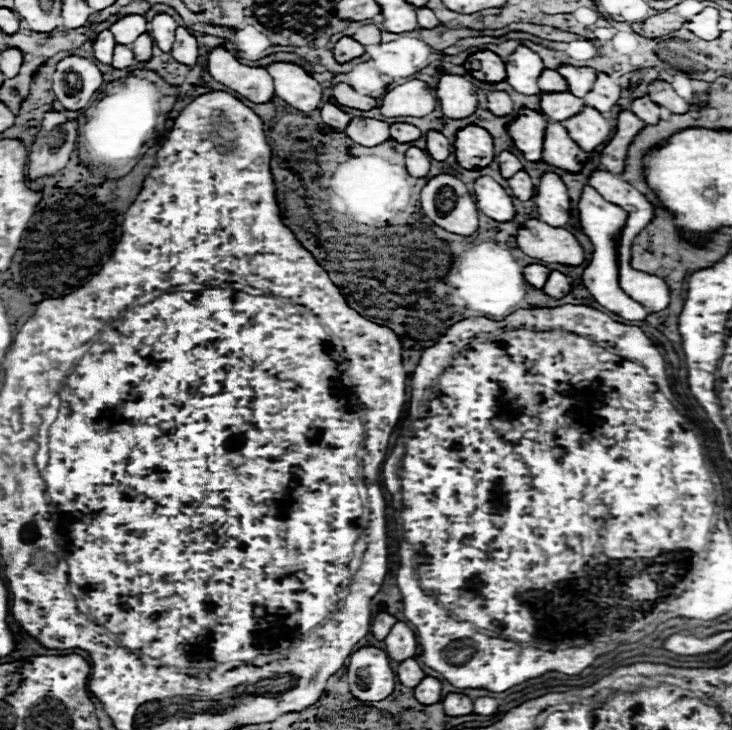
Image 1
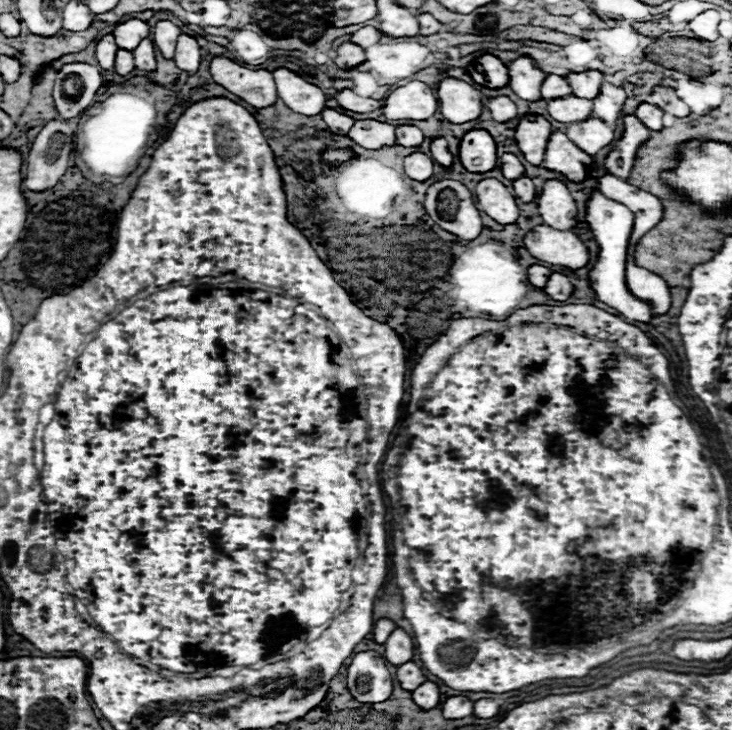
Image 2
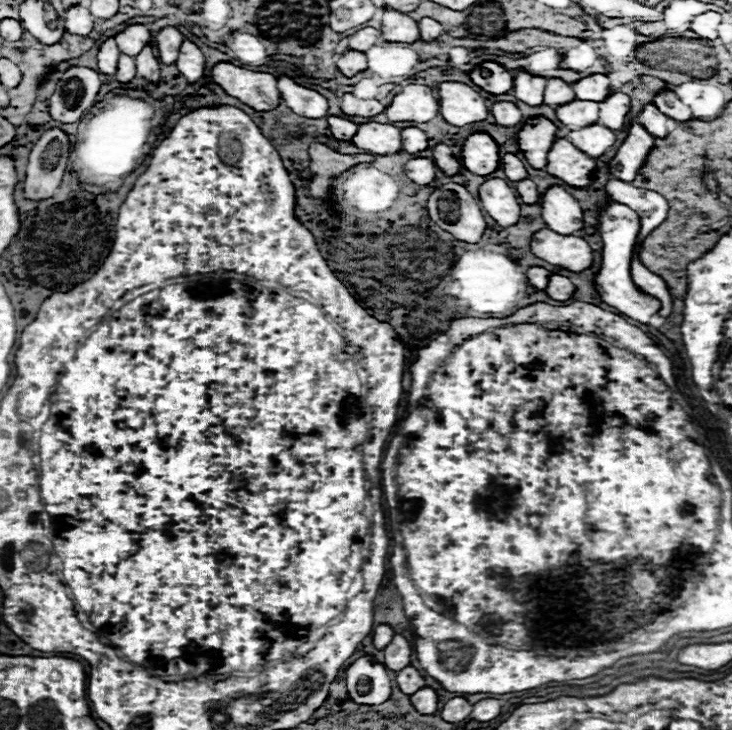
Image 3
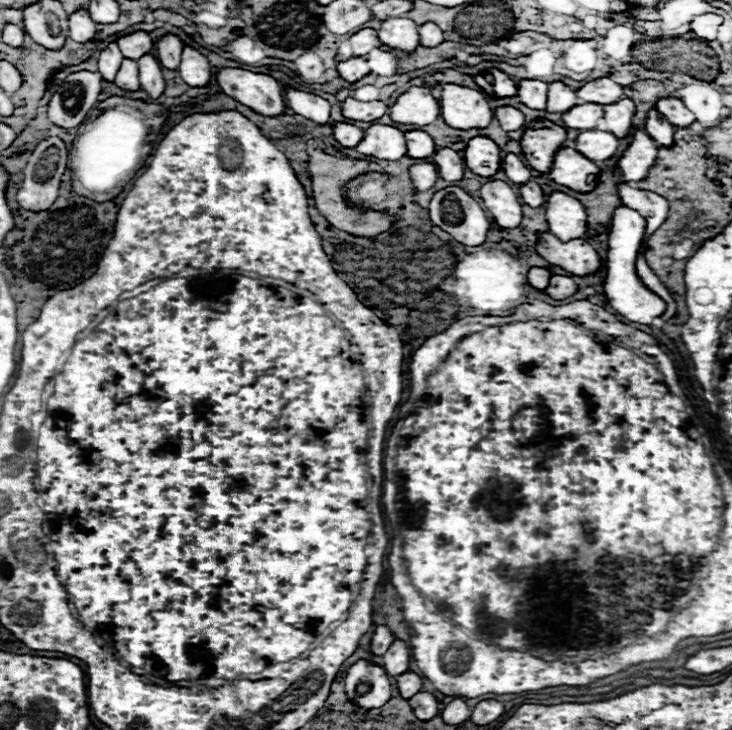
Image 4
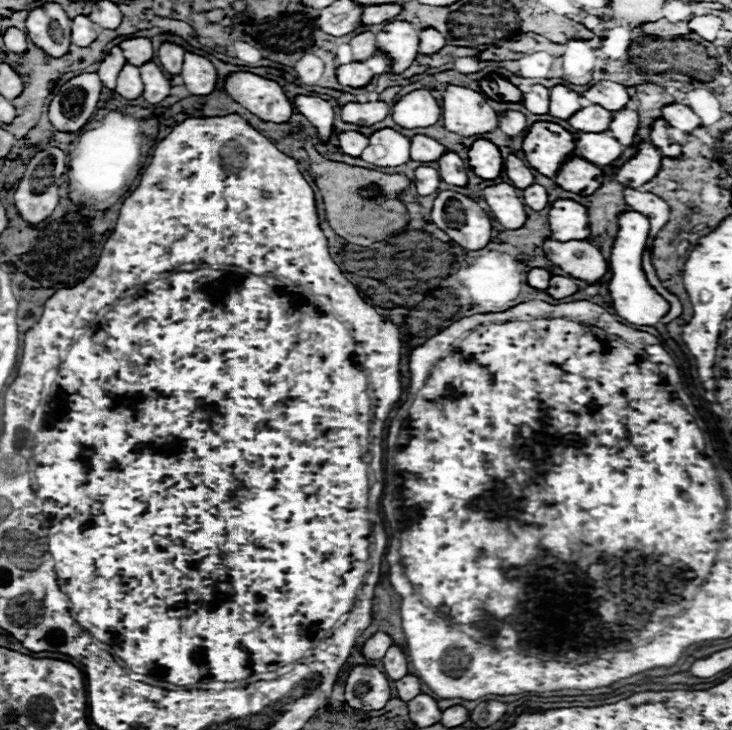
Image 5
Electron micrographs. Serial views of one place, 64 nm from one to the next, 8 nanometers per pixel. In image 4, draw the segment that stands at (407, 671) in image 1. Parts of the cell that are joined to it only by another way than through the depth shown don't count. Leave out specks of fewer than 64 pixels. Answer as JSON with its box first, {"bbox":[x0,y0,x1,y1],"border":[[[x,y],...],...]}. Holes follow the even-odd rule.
{"bbox":[396,672,422,698],"border":[[[404,672],[402,676],[396,676],[396,684],[398,684],[398,690],[400,690],[400,696],[402,698],[412,698],[414,694],[418,694],[422,690],[422,678],[414,672]]]}

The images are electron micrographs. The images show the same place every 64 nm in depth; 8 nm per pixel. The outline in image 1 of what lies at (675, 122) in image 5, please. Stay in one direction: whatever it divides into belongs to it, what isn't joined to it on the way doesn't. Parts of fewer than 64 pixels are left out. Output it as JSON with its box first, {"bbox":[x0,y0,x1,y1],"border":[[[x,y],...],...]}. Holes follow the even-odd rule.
{"bbox":[648,80,688,114],"border":[[[656,80],[650,88],[648,88],[648,96],[652,102],[656,102],[658,106],[668,108],[672,114],[686,114],[688,112],[688,104],[672,90],[672,86],[664,80]]]}

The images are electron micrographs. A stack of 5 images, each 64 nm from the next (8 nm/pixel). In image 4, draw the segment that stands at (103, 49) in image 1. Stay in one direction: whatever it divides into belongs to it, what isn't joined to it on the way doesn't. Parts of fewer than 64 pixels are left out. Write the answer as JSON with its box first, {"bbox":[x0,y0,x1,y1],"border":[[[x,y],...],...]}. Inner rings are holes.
{"bbox":[98,42,124,82],"border":[[[116,42],[108,44],[108,48],[102,50],[100,56],[98,56],[98,72],[100,72],[100,76],[102,76],[104,80],[108,80],[108,82],[114,82],[116,72],[118,72],[118,68],[120,68],[122,60],[124,60],[124,56],[122,56],[118,44],[116,44]]]}

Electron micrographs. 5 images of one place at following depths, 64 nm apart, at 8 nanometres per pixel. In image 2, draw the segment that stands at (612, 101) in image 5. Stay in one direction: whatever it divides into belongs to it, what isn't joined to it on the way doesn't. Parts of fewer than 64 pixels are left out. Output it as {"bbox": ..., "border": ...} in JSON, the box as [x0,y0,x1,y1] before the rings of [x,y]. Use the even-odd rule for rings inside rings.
{"bbox":[566,72,604,100],"border":[[[582,72],[582,74],[570,74],[570,76],[566,76],[566,80],[568,80],[574,96],[592,100],[600,92],[604,74],[602,72]]]}

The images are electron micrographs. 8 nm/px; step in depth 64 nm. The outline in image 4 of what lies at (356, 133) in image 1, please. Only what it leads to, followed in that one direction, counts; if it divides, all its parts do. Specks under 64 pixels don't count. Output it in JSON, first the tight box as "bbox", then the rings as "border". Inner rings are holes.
{"bbox":[358,124,406,160],"border":[[[374,124],[364,132],[364,140],[358,144],[358,152],[376,160],[400,160],[406,156],[406,140],[398,128]]]}

